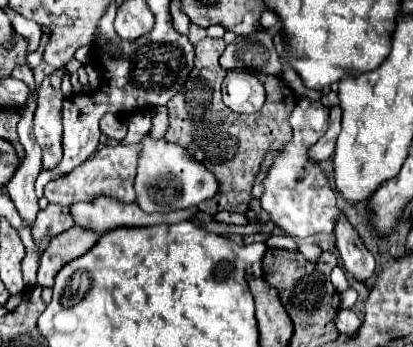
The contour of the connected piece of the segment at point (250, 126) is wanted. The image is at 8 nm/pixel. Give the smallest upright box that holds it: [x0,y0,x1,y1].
[165,38,295,214]

